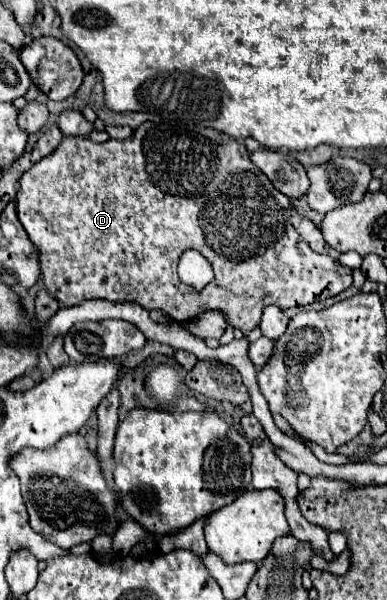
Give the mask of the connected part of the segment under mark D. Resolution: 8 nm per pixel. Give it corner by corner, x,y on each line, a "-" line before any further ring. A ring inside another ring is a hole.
146,121
128,139
122,139
122,141
108,139
106,143
94,143
94,141
90,141
90,137
64,137
54,153
40,159
38,163
34,163
20,177
16,209
18,209
20,223
24,225
32,243
40,251
40,267
42,267
44,285
50,291
50,295
54,295
60,301
62,307
70,307
70,305
82,303
86,299
134,301
148,311
160,309
160,311
168,313
170,317
182,319
178,323
186,323
188,319
194,319
198,313
208,311
208,309
222,309
226,313
226,321
232,327
238,327
244,335
248,335
254,329
254,323
260,323
262,311
268,305
276,305
280,309
302,307
302,305
310,305
314,301
324,301
328,297
334,297
352,285
352,269
340,265
340,261
336,261
328,255
320,229
312,221
308,221
296,213
290,199
286,195
282,195
268,181
268,177
250,161
250,155
242,141
230,139
226,143
212,143
210,139
206,139
186,127
178,127
178,125
-
190,247
198,249
214,267
214,281
208,283
202,291
194,291
190,285
184,285
178,279
178,271
176,271
178,259

